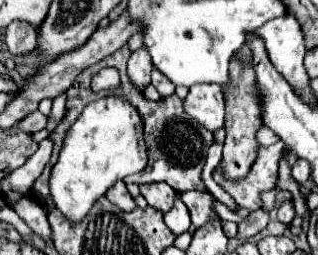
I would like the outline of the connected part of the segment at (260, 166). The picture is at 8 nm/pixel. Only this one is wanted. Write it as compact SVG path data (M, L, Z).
M278 140L268 148L260 146L256 150L256 160L244 178L230 180L224 176L220 166L214 168L212 178L224 192L228 192L236 200L238 206L246 210L258 210L260 208L258 194L272 190L276 186L280 158L282 158L282 142Z

